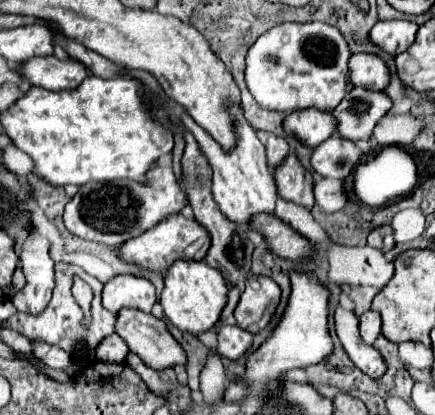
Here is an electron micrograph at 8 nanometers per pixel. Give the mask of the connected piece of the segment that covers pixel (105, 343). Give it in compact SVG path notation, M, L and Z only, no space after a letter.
M116 334L106 336L96 348L96 358L100 358L100 360L120 360L120 362L124 362L126 354L128 354L128 346Z

